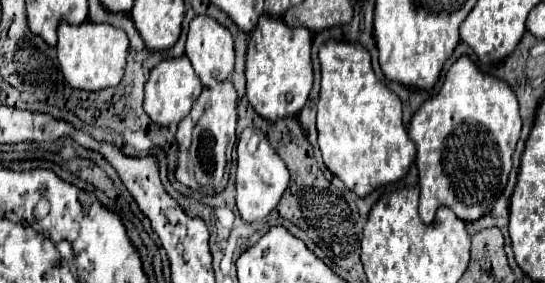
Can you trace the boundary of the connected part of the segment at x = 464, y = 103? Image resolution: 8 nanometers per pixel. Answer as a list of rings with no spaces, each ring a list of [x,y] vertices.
[[[466,55],[454,61],[440,93],[422,103],[408,125],[408,137],[418,147],[416,165],[420,171],[420,217],[424,223],[432,223],[440,205],[450,207],[464,223],[472,223],[484,217],[496,205],[502,195],[508,173],[512,169],[512,153],[520,137],[520,111],[518,99],[510,85],[502,79],[484,75]]]

